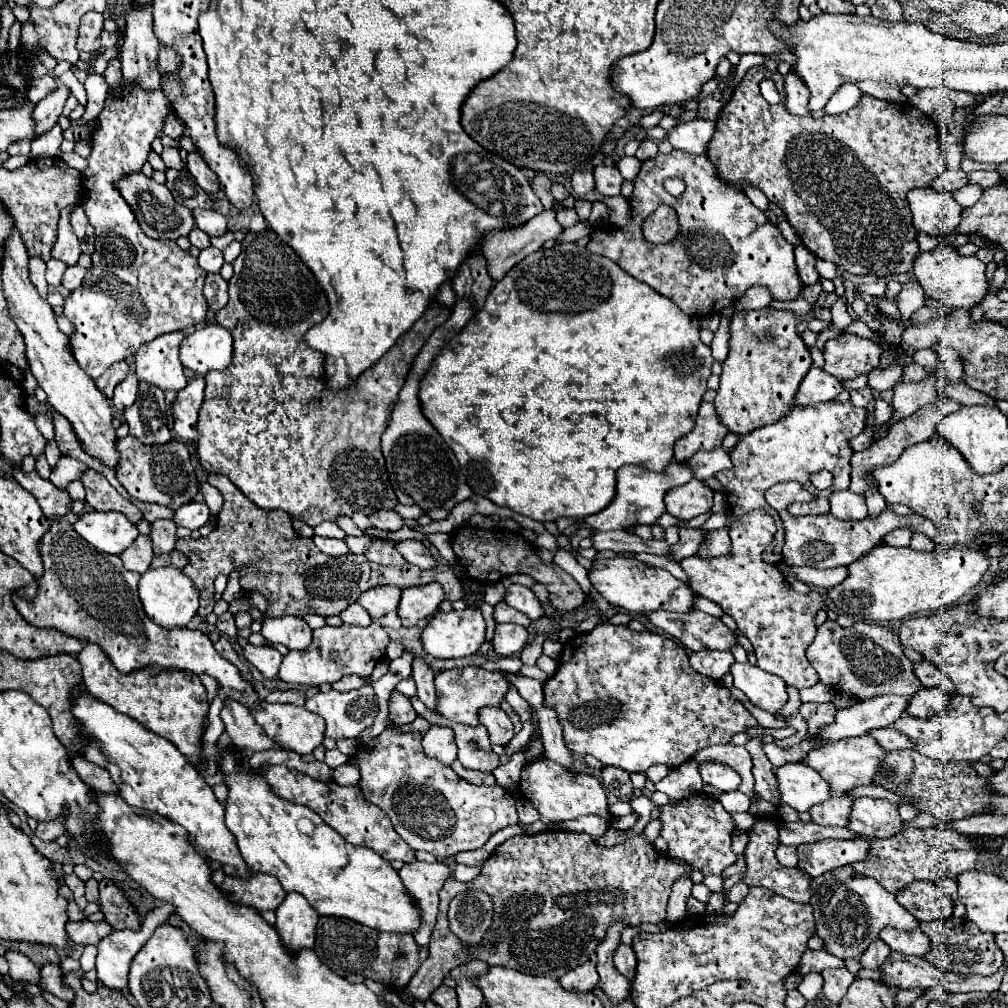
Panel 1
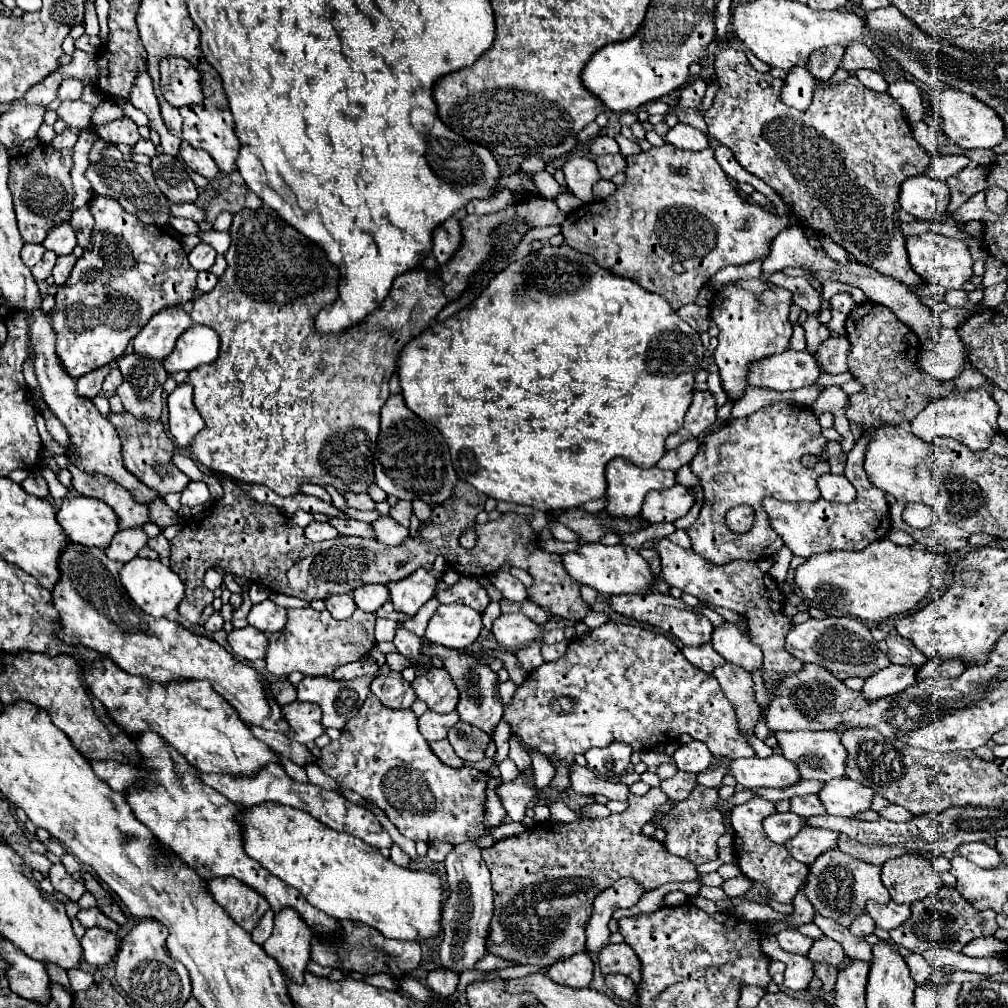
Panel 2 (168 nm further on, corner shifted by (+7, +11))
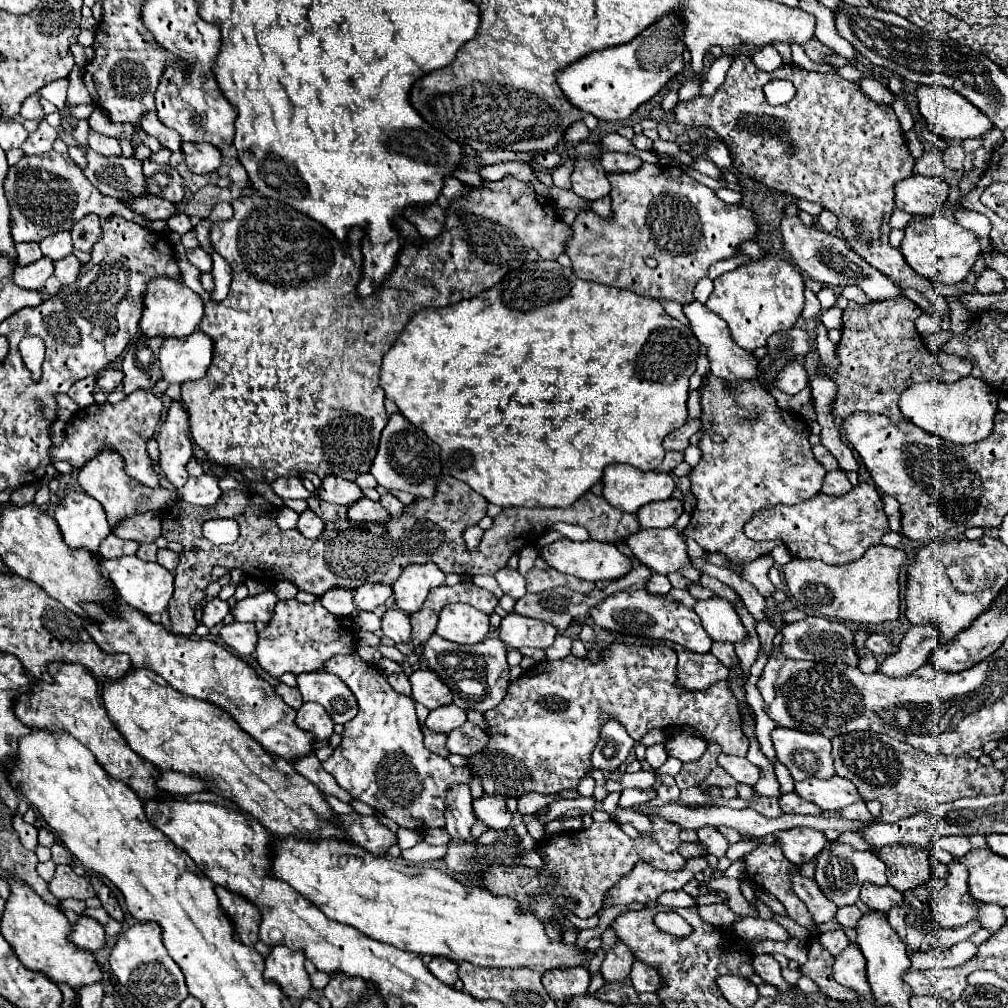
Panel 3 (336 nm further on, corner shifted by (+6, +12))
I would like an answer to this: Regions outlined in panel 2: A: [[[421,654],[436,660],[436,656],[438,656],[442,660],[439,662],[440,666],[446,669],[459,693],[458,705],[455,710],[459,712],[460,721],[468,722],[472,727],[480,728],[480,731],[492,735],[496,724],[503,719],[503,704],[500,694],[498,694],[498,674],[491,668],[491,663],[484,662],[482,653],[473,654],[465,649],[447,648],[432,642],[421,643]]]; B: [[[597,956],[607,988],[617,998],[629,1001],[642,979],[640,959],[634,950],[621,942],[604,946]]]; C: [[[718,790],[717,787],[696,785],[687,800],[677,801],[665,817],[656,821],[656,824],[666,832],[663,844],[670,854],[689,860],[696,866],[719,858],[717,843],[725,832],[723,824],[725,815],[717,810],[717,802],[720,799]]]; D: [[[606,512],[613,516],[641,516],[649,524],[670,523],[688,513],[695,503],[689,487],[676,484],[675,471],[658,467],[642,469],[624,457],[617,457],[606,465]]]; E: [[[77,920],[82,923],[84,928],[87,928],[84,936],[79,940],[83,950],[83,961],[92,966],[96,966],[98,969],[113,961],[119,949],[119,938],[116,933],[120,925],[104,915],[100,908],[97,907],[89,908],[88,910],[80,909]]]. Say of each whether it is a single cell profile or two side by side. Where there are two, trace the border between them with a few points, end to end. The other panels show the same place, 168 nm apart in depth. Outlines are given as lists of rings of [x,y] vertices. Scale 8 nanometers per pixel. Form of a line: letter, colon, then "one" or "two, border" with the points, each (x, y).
A: one
B: two, border (604, 977), (613, 972), (623, 973), (636, 985)
C: one
D: two, border (675, 485), (665, 490), (651, 490), (644, 497), (640, 508), (640, 515)
E: two, border (87, 929), (93, 925), (98, 925), (115, 933)

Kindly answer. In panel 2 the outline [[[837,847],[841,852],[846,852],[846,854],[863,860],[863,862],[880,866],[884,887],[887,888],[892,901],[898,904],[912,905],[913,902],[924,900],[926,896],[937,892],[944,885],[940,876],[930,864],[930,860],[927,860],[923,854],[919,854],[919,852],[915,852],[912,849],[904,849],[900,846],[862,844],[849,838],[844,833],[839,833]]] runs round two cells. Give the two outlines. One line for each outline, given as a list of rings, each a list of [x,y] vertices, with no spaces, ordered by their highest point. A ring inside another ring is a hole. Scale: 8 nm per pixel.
[[[839,833],[837,841],[838,850],[846,852],[854,858],[868,862],[868,864],[875,864],[883,867],[887,860],[898,858],[901,854],[912,853],[919,855],[919,852],[915,852],[912,849],[904,849],[900,846],[888,846],[888,845],[876,845],[876,844],[862,844],[844,833]]]
[[[901,854],[881,867],[881,878],[892,901],[912,905],[937,892],[943,881],[923,854]]]

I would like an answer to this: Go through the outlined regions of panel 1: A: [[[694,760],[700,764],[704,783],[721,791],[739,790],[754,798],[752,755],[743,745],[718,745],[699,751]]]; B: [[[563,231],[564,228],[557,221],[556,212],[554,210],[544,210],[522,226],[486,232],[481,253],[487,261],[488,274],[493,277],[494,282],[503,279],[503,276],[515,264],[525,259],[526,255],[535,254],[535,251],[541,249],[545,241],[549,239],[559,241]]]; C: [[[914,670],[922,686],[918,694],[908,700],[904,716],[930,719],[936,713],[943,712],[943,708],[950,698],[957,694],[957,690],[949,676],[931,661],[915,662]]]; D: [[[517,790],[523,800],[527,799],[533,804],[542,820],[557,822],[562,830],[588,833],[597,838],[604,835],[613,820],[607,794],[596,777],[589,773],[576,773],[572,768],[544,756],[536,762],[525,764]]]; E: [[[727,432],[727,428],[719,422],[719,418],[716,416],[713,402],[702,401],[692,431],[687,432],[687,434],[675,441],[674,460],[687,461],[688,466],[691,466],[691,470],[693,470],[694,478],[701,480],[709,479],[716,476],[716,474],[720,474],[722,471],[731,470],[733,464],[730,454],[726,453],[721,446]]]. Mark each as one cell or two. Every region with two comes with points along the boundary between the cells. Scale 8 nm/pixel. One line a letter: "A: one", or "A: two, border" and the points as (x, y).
A: two, border (699, 763), (715, 762), (717, 760), (728, 764), (740, 776), (741, 780), (738, 788)
B: one
C: two, border (922, 686), (936, 686), (950, 697)
D: two, border (559, 823), (589, 814), (599, 816), (610, 823)
E: two, border (720, 446), (710, 450), (699, 450), (687, 461)

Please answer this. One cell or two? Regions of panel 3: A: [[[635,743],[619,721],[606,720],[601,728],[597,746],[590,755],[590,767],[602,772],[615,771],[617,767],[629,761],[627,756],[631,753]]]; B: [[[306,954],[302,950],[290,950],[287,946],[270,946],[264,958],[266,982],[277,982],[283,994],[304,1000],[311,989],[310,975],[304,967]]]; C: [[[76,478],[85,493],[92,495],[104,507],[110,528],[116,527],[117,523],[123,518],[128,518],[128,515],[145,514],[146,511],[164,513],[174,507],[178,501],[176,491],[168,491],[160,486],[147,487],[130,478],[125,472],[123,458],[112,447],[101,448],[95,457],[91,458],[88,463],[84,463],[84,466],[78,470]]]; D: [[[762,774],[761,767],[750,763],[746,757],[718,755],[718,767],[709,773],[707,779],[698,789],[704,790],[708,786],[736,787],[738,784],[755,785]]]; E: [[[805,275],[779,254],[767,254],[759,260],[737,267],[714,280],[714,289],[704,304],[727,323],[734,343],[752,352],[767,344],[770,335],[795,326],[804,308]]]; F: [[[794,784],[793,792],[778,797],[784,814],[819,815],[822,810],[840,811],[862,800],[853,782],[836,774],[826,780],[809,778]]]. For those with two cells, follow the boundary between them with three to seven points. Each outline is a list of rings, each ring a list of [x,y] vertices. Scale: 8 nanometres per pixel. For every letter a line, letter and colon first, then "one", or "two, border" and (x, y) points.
A: one
B: one
C: one
D: two, border (718, 766), (720, 765), (737, 784)
E: one
F: two, border (794, 791), (803, 798), (814, 802), (822, 809)

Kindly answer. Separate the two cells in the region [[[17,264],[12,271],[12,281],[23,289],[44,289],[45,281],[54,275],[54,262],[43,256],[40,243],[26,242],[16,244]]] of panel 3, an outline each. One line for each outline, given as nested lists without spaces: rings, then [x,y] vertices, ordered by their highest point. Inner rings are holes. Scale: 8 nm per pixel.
[[[26,242],[16,244],[17,264],[24,266],[30,265],[41,259],[43,253],[41,252],[40,243]]]
[[[44,256],[30,265],[16,264],[12,271],[12,281],[23,289],[42,291],[45,281],[51,275],[54,275],[54,262],[50,257]]]

